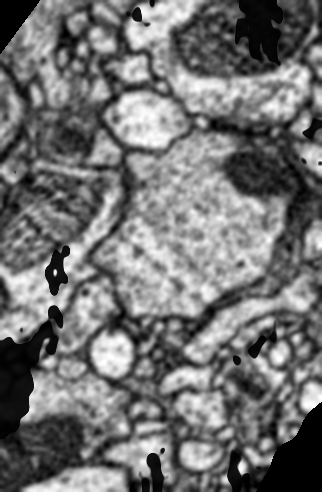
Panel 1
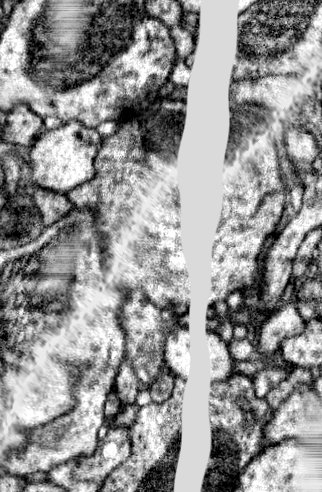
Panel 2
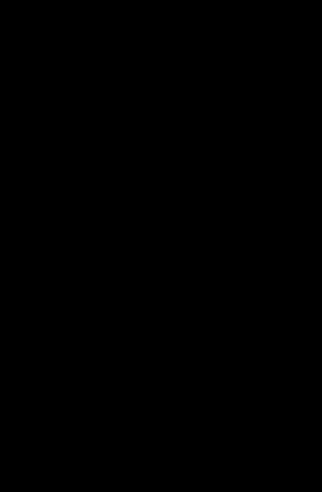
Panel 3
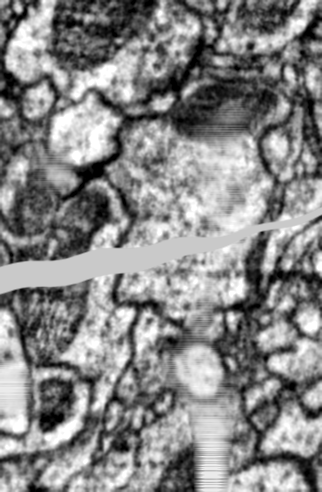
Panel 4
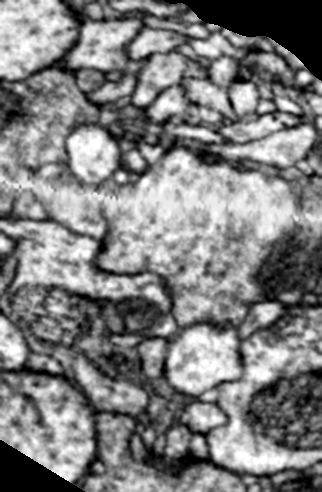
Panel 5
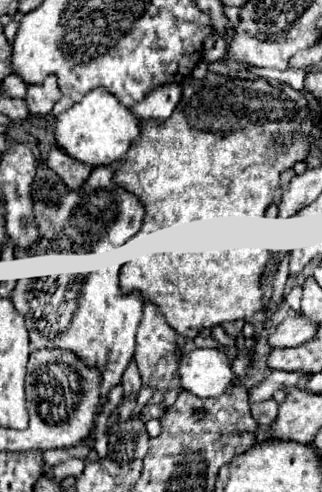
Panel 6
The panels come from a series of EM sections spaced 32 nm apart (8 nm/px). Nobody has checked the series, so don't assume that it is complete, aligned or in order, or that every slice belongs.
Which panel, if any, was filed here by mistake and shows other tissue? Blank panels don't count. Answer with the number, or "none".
none

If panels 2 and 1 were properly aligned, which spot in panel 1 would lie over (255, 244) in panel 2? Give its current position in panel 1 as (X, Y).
(219, 293)

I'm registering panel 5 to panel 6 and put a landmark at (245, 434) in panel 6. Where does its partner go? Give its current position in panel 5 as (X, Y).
(58, 80)

